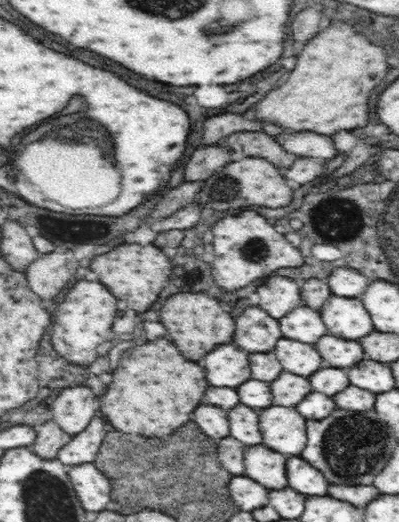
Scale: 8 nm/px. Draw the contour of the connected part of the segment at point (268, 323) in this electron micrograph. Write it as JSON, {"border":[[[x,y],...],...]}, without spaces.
{"border":[[[257,306],[245,308],[237,318],[235,318],[235,336],[233,342],[247,350],[247,352],[269,352],[273,351],[275,344],[281,338],[279,322],[267,312],[263,312]]]}

